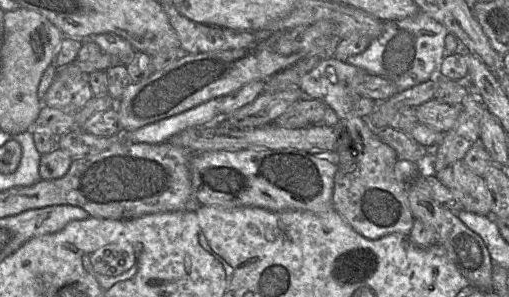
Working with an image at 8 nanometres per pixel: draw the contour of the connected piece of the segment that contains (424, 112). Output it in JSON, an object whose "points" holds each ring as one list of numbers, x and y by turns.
{"points":[[435,97,415,107,419,123,438,132,449,131,457,122,461,112,459,105,449,105,438,101]]}

